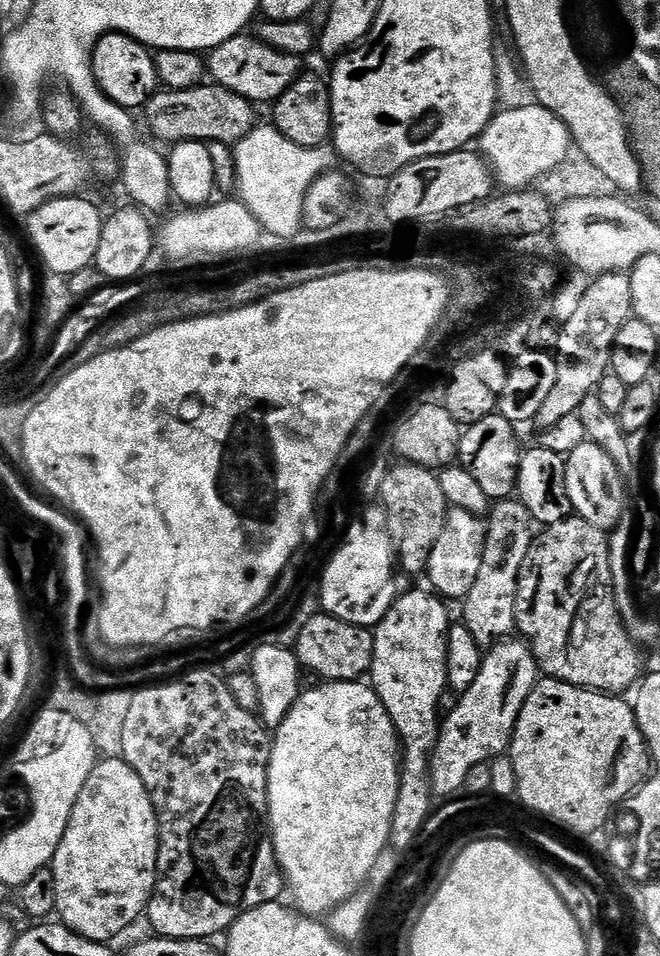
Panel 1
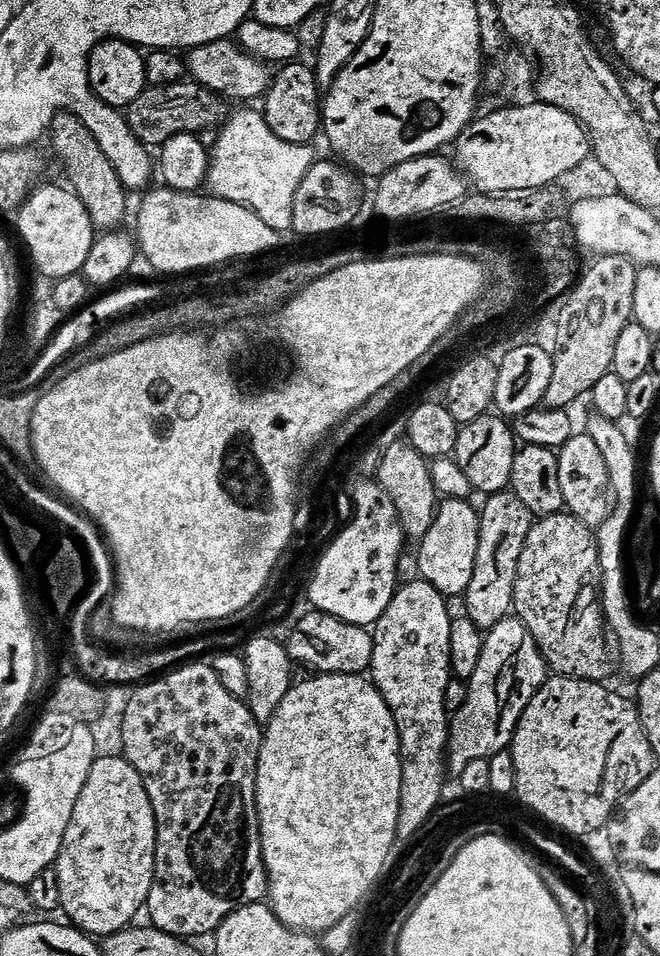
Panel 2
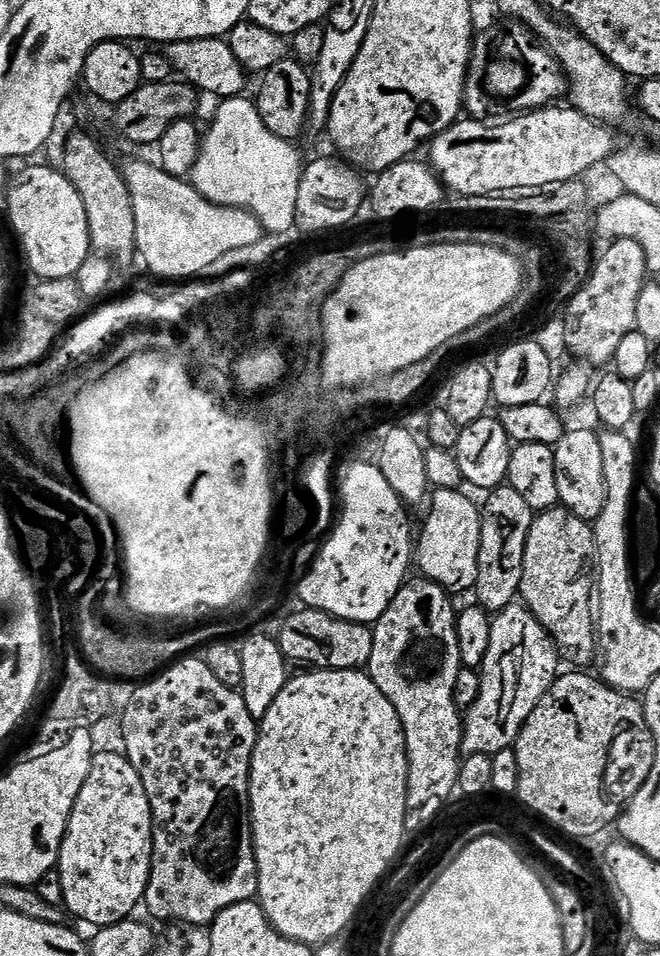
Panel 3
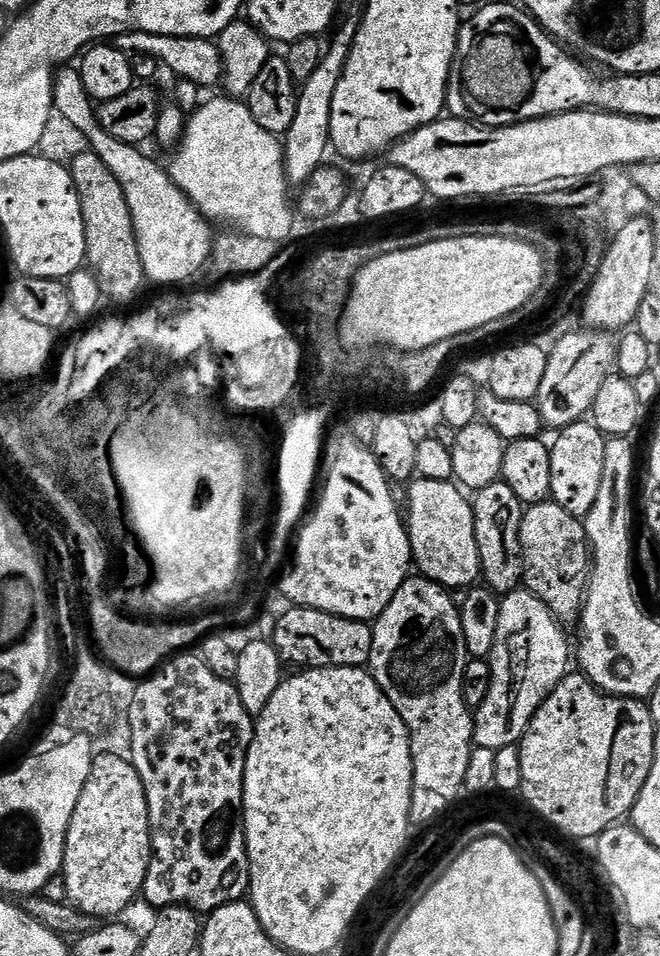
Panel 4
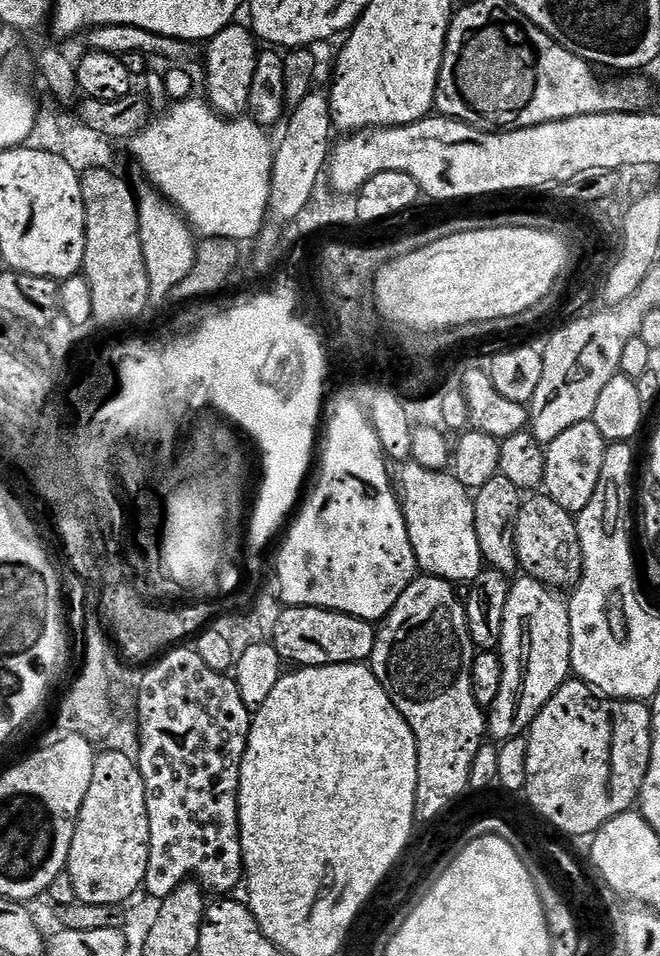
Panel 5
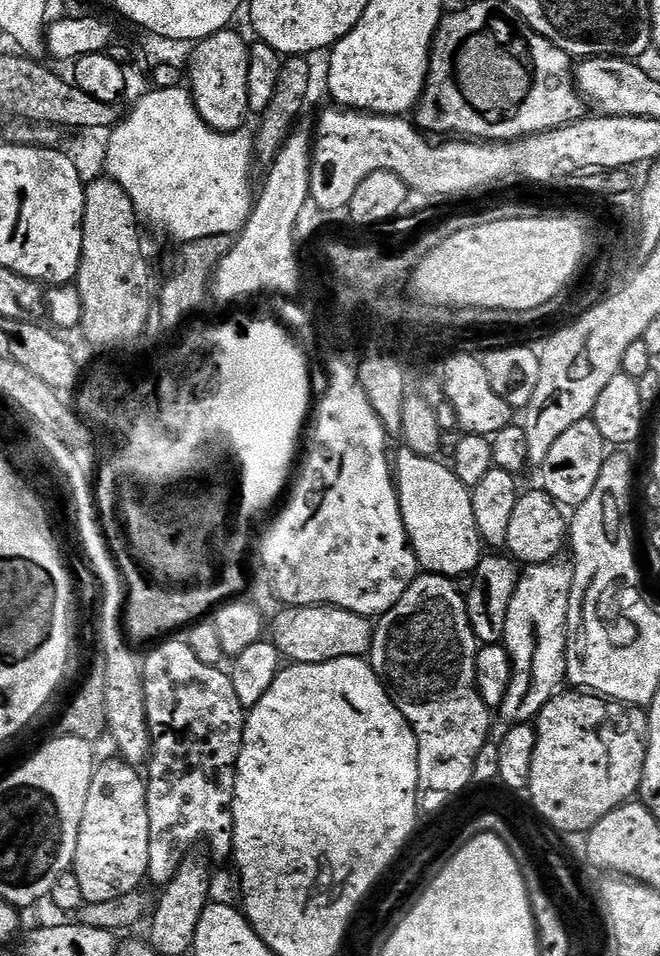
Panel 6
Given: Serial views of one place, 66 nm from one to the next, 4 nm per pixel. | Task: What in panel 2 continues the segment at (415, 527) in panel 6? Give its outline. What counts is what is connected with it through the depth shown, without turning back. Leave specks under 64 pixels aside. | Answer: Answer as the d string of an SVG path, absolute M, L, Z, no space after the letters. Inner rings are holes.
M444 500L437 507L436 517L426 538L418 544L420 553L416 556L416 564L420 567L419 575L446 598L463 597L470 586L470 578L474 578L474 558L478 558L480 513L470 505L468 500Z

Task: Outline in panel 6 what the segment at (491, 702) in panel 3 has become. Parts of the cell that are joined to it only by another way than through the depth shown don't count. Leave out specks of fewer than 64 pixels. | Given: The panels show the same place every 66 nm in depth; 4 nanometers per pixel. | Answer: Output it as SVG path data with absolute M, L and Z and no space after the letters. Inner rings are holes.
M560 563L525 567L514 590L514 598L510 598L510 614L506 614L502 643L512 659L512 677L510 690L506 692L506 702L502 702L498 709L499 719L501 716L508 726L535 721L553 696L561 691L566 680L568 611L576 570L571 563Z

